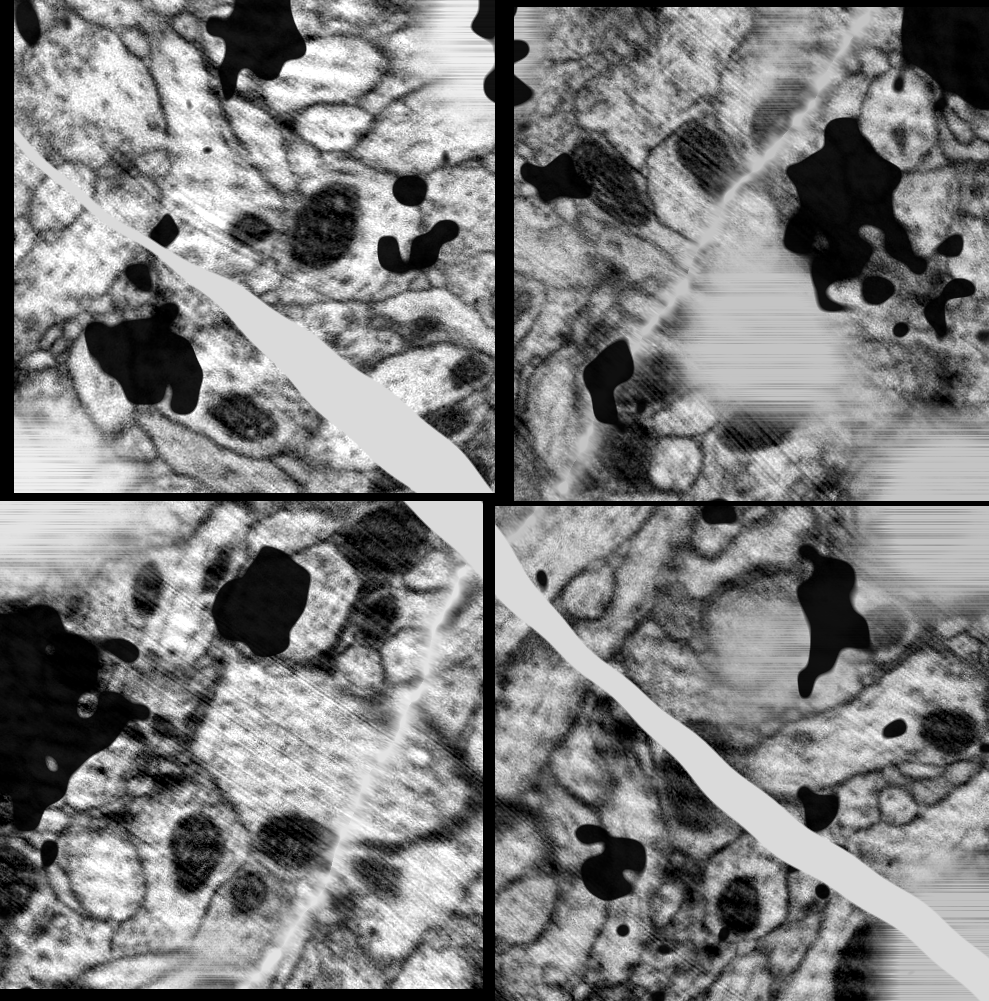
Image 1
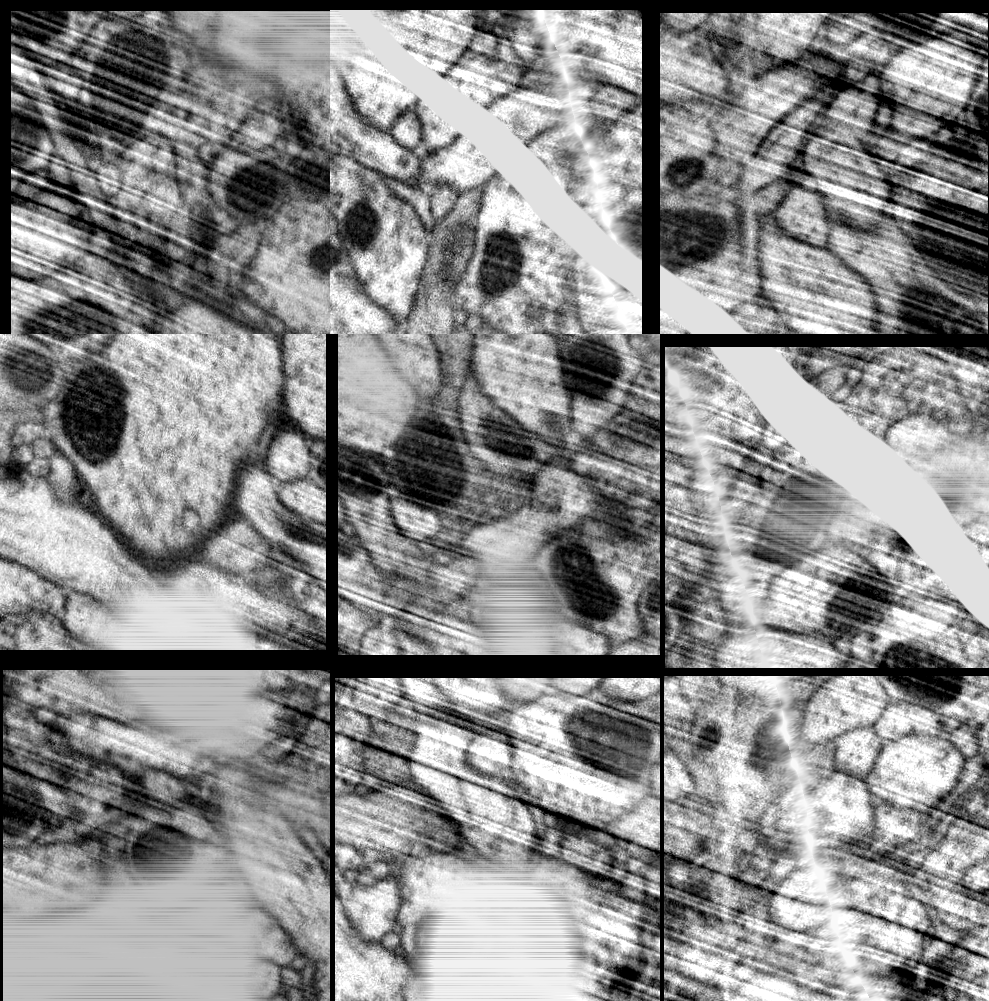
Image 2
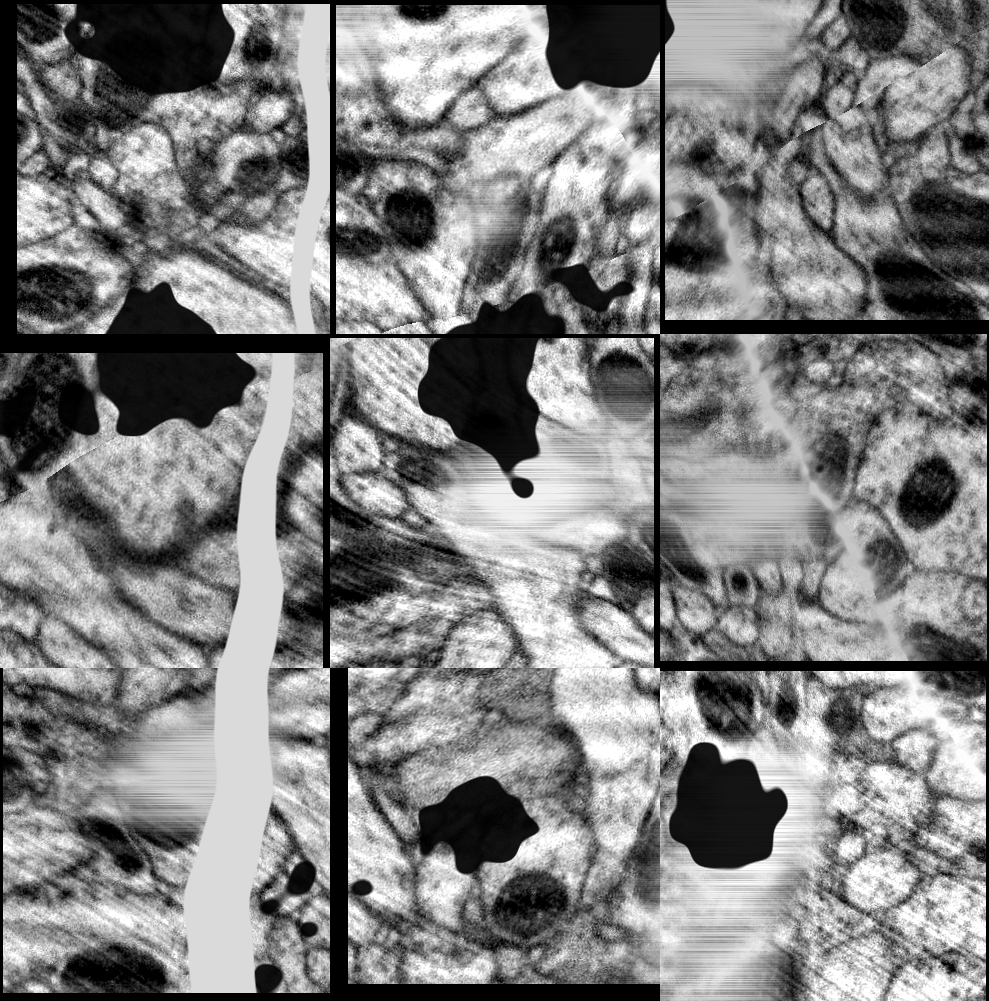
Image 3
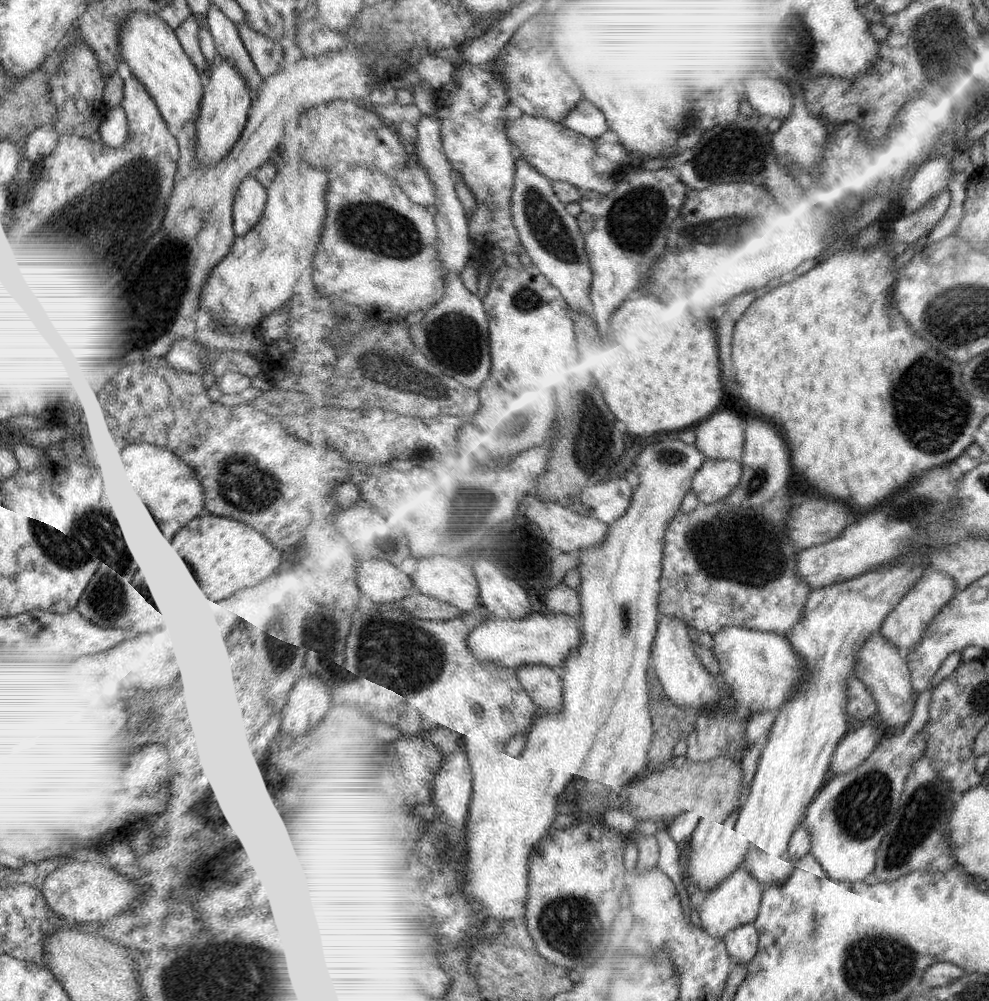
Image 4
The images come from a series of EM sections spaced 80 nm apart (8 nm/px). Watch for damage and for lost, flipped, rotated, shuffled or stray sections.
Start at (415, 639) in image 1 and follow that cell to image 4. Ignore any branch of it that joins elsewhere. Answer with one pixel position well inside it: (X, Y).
(718, 478)

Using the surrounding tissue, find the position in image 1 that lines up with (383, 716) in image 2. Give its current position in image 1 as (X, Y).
(630, 607)

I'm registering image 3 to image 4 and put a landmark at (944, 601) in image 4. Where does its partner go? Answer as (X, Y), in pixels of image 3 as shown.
(58, 658)

